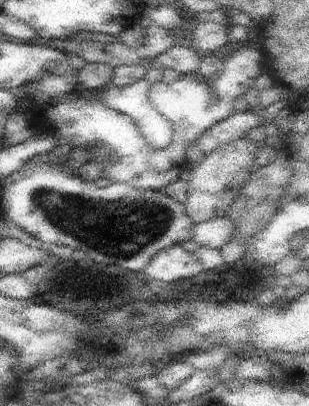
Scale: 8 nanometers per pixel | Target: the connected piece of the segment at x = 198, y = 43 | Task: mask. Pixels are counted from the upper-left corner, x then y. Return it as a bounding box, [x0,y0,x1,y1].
[191,22,232,55]

